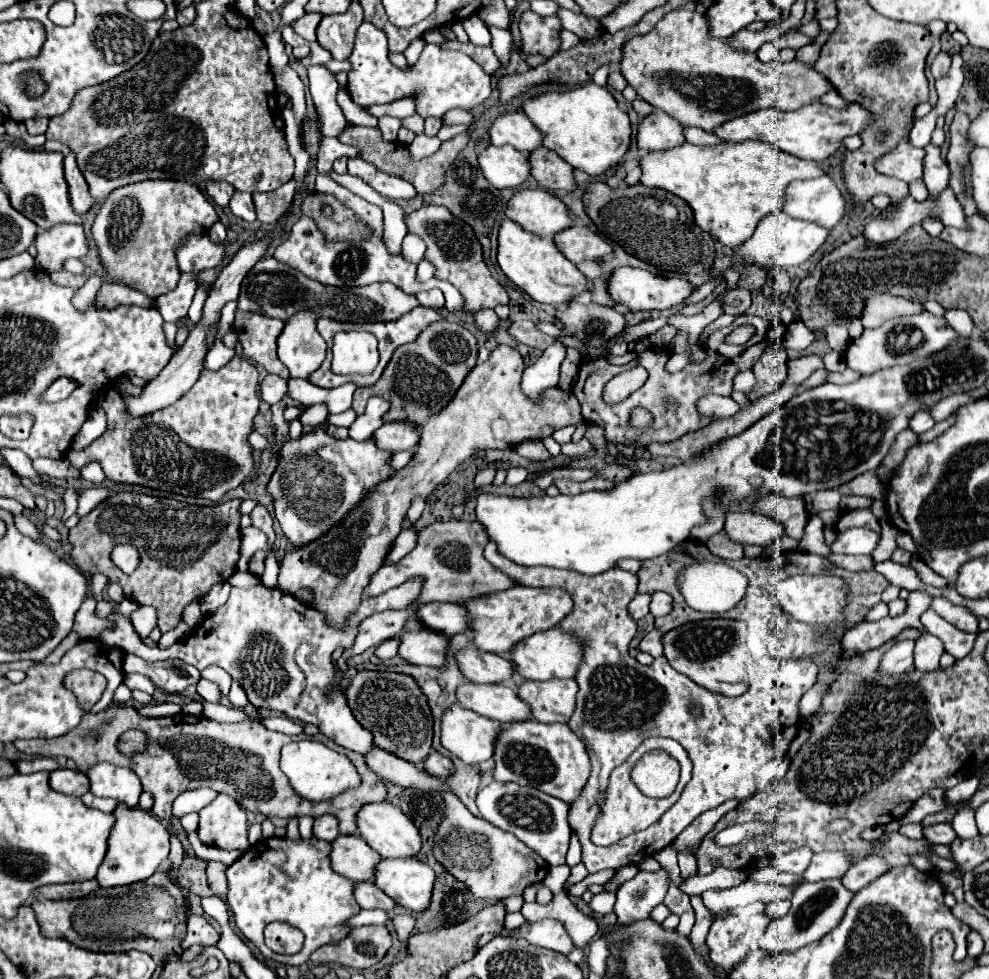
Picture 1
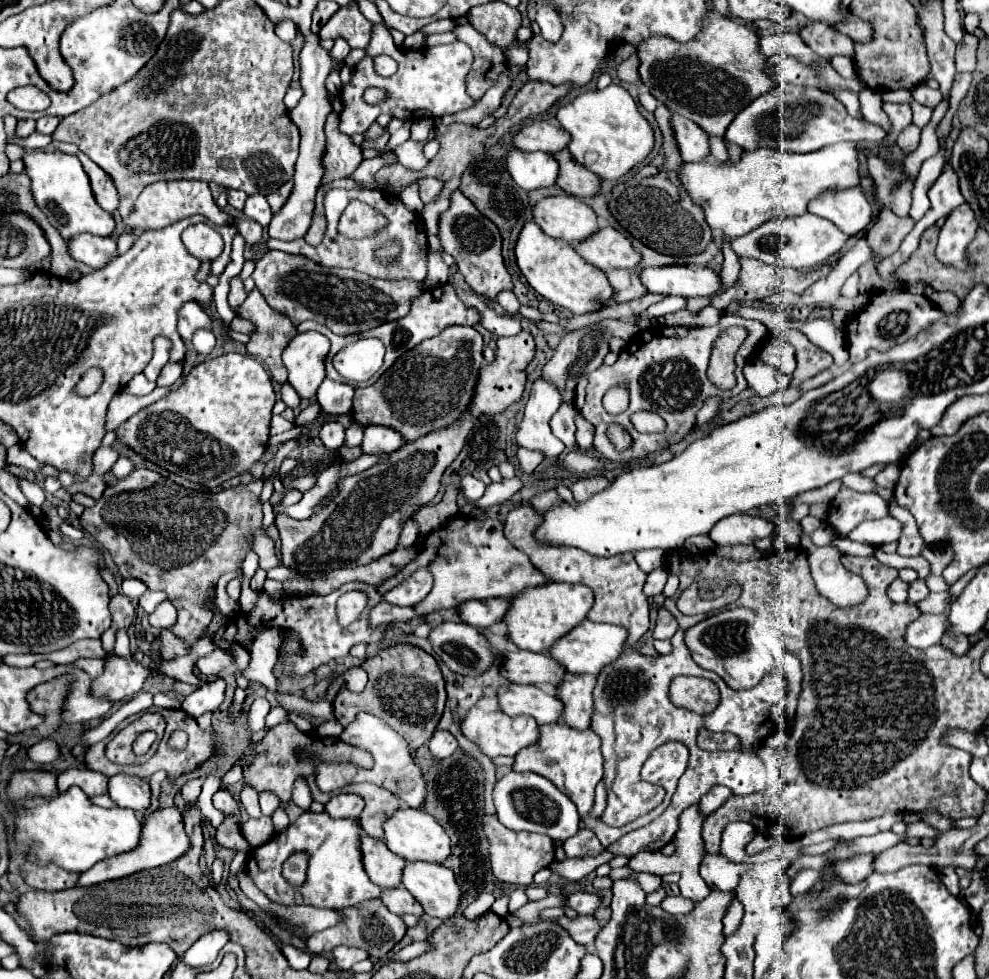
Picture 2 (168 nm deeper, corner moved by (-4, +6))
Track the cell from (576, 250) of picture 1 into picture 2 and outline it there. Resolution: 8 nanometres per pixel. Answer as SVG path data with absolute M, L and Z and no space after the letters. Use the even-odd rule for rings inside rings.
M600 228L586 240L574 246L574 250L600 270L610 268L636 268L640 254L632 248L630 240L614 228Z

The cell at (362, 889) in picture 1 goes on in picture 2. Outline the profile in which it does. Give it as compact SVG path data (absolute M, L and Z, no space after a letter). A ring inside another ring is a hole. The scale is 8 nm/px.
M404 886L382 890L380 900L394 914L414 914L418 918L424 914L424 910L420 908L420 904L414 900L412 894L408 894L408 890Z

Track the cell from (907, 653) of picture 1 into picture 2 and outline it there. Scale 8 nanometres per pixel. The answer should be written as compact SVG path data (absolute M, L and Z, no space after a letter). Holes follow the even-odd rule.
M946 612L938 616L924 614L908 626L904 642L916 650L926 650L932 644L938 644L944 634L944 622L946 622Z

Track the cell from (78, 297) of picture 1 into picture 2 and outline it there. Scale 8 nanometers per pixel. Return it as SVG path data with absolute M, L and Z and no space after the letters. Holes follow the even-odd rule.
M126 228L124 232L118 236L116 242L118 243L118 254L122 255L126 253L134 243L134 232L132 230Z

